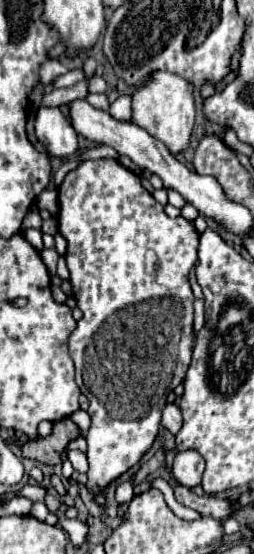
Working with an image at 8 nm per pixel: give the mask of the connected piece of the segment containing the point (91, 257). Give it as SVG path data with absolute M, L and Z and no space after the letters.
M111 158L103 160L87 160L75 170L71 170L65 180L59 186L59 234L67 240L67 268L71 272L71 286L73 296L77 300L77 306L83 310L83 318L77 322L77 328L69 336L69 354L75 362L75 380L81 392L89 398L89 416L91 416L91 428L87 432L87 458L89 458L89 472L87 472L87 490L91 496L105 494L107 486L117 480L123 472L127 472L131 466L135 466L141 456L151 448L153 440L157 438L159 426L161 426L161 412L167 404L167 396L175 386L179 386L185 378L185 372L191 362L191 348L193 348L193 292L189 286L189 270L197 262L197 246L199 246L199 234L195 226L185 220L183 216L169 218L163 212L163 206L141 186L139 176L135 176L131 170L127 170L123 164Z

